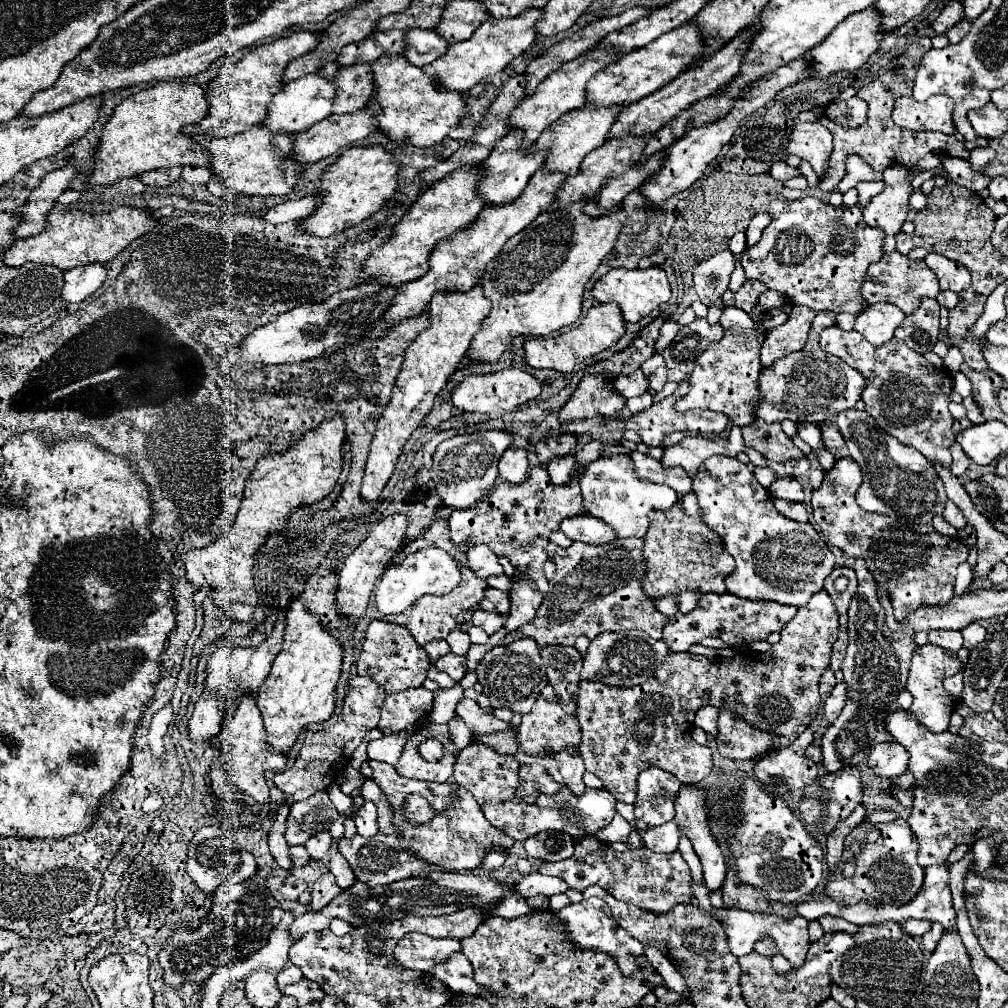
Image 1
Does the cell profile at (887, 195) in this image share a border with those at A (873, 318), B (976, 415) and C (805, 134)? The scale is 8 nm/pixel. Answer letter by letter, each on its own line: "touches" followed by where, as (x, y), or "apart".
A: apart
B: apart
C: apart

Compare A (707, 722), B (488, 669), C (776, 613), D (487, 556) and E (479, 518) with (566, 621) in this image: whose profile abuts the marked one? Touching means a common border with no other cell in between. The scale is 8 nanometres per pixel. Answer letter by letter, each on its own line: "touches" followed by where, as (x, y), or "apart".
A: apart
B: touches (531, 638)
C: touches (662, 628)
D: apart
E: touches (544, 548)

